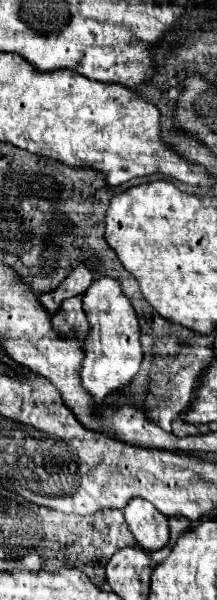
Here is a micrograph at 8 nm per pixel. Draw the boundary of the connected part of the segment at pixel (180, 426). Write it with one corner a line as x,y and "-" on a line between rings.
174,420
172,422
172,434
182,438
182,436
192,436
192,434
198,434
198,426
194,424
188,424
184,420

